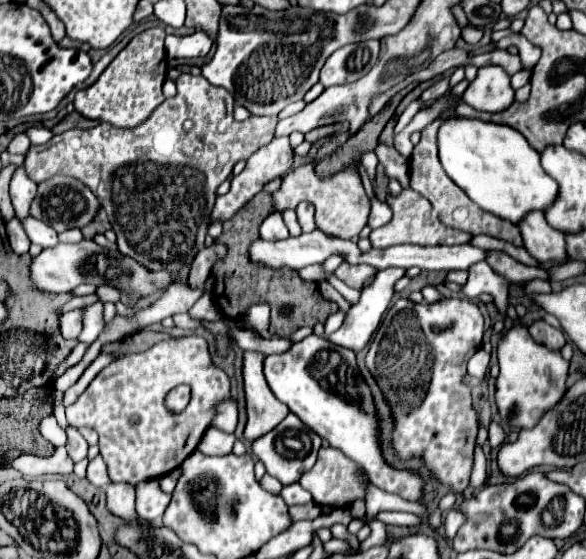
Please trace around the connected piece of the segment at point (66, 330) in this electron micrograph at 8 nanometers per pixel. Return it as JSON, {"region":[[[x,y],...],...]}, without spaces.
{"region":[[[73,309],[73,311],[63,313],[59,317],[59,329],[61,329],[61,335],[65,339],[77,337],[81,331],[81,309]]]}

